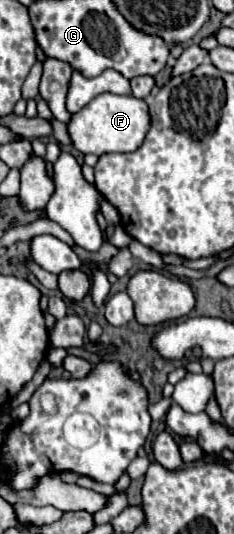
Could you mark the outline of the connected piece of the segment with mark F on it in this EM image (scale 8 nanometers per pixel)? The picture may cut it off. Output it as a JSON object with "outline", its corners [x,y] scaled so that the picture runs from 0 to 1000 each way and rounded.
{"outline":[[[432,176],[397,184],[363,202],[303,213],[286,228],[286,247],[303,270],[355,288],[457,288],[457,285],[568,285],[611,270],[637,240],[637,210],[620,187],[577,187],[568,180]]]}

